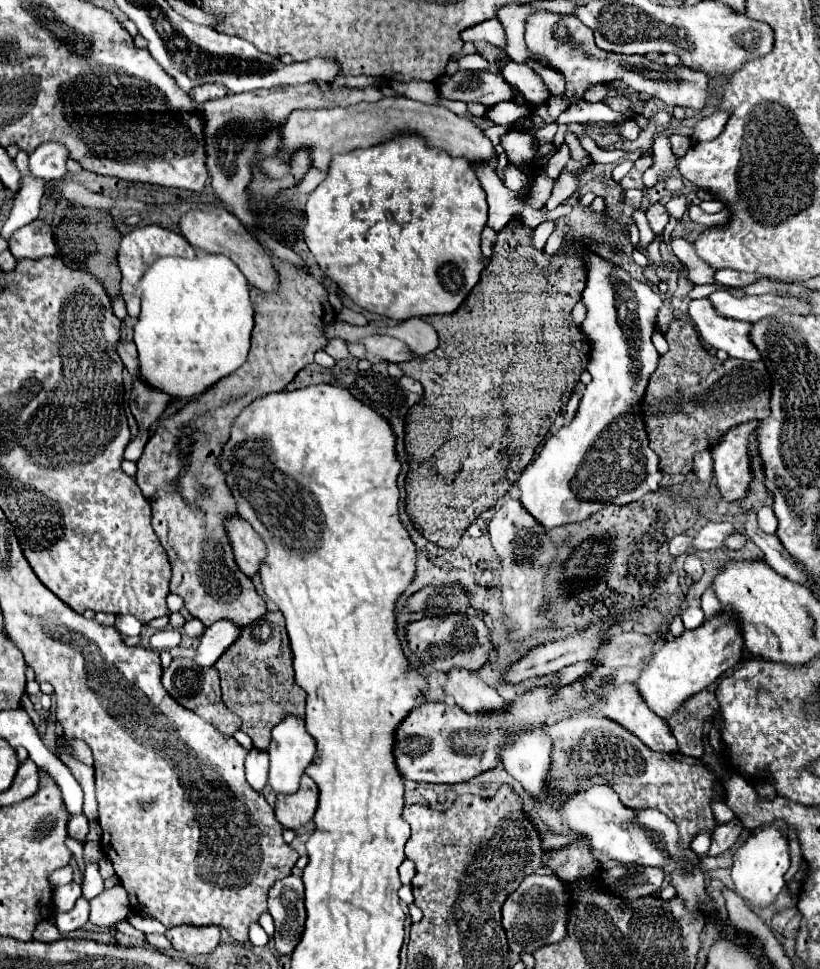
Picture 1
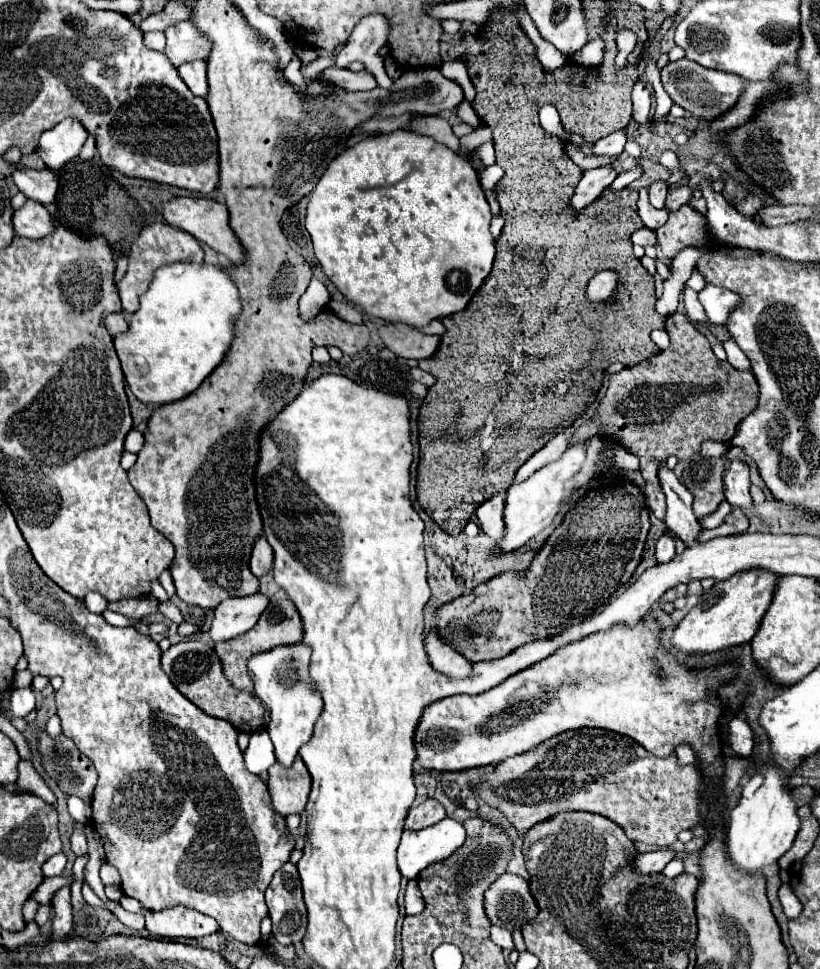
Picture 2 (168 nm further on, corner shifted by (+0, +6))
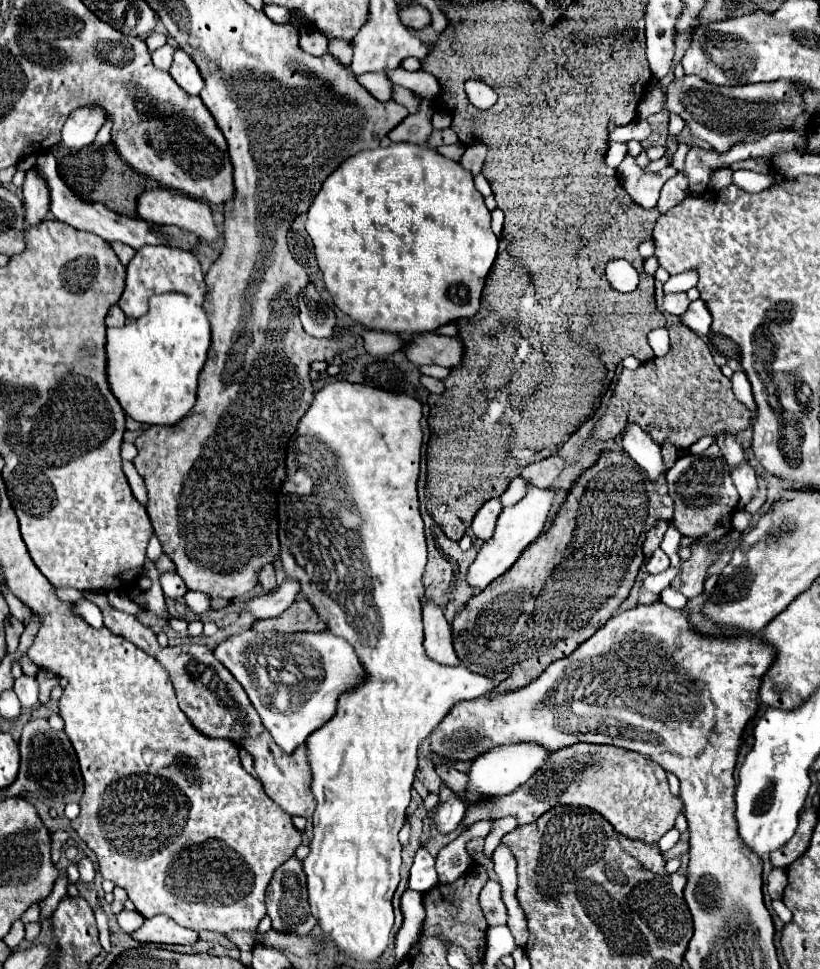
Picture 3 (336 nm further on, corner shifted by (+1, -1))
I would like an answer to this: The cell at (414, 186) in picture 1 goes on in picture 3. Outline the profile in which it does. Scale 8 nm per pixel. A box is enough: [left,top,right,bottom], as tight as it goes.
[305,143,497,333]

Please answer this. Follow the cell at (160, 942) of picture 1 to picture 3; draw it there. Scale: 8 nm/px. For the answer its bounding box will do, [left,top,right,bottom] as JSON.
[117,909,143,933]

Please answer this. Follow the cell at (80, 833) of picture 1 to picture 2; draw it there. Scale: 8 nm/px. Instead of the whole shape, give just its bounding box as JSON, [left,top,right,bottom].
[70,824,88,856]

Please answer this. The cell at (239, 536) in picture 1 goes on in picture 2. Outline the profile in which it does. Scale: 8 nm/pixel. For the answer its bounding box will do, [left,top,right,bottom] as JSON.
[250,536,274,576]

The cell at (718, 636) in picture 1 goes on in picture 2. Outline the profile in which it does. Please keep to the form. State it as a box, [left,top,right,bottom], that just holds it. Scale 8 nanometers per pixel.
[672,568,776,656]

